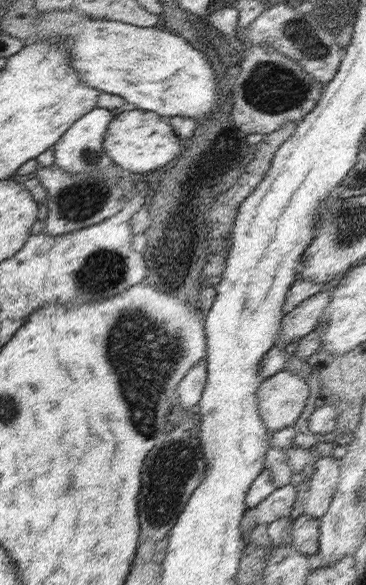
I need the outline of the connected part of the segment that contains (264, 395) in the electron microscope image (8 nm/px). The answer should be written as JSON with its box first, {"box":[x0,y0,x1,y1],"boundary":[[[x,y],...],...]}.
{"box":[257,370,309,431],"boundary":[[[281,370],[264,379],[257,388],[257,405],[268,431],[293,426],[303,411],[309,386],[307,379],[295,372]]]}

